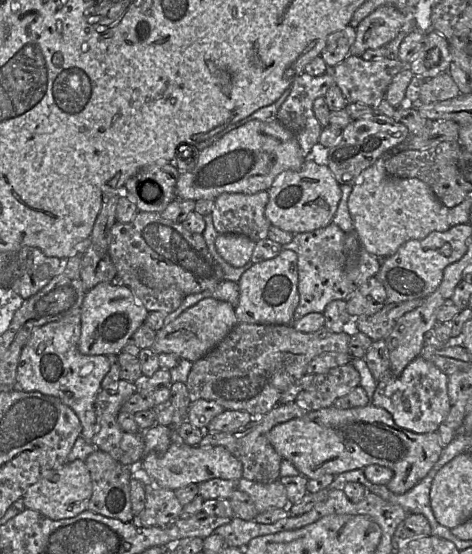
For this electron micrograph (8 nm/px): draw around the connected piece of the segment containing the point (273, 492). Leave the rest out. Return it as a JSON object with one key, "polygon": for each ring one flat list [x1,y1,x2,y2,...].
{"polygon":[[242,477,237,488,251,497,259,513,286,508,289,505,285,486,279,479,270,483,260,483]]}

